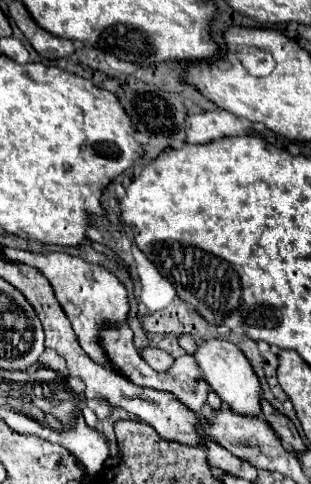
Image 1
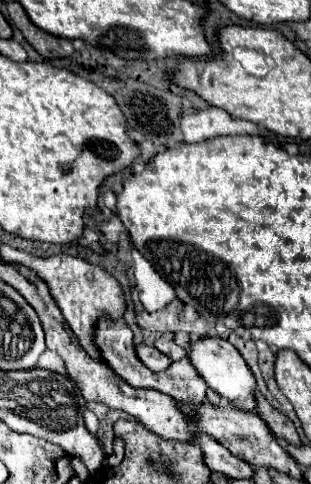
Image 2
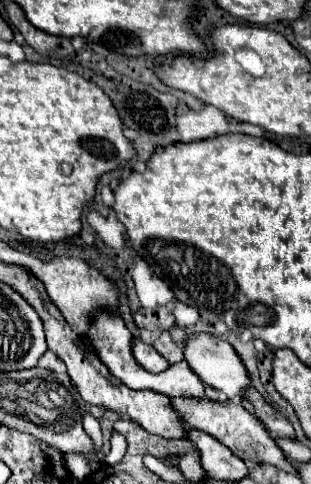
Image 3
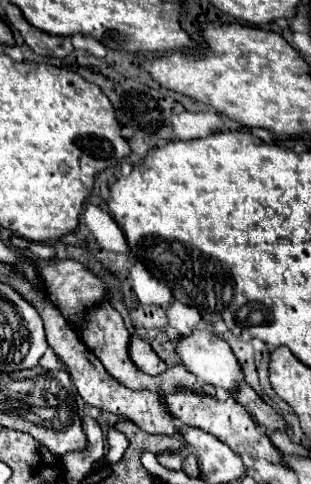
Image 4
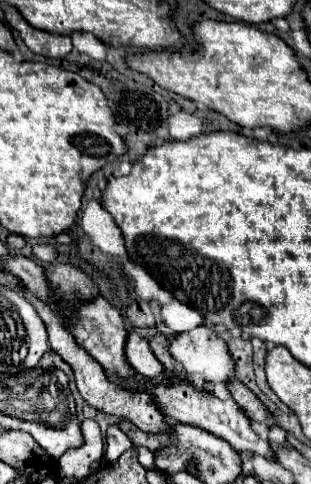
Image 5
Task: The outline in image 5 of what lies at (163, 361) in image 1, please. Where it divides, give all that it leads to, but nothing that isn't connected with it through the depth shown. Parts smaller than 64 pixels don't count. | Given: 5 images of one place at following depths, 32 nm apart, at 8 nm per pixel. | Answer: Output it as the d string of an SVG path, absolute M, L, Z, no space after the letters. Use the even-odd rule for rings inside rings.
M134 330L128 332L126 336L126 346L124 346L124 354L128 364L142 376L146 378L154 378L154 376L162 376L164 374L164 366L156 360L156 356L152 354L148 342L138 336Z

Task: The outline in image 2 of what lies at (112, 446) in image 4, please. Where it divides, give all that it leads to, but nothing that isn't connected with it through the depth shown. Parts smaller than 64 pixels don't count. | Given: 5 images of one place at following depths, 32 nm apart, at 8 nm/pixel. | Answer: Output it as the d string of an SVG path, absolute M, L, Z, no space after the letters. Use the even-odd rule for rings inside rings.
M114 438L114 451L111 455L106 457L106 460L108 462L108 466L118 466L120 462L122 462L124 458L124 441L119 438Z

